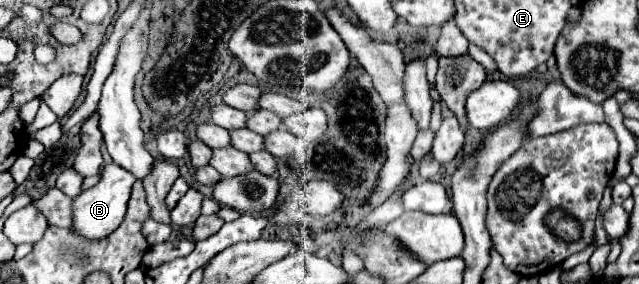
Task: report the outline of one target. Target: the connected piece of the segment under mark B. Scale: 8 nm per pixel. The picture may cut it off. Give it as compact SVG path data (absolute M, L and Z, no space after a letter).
M113 162L107 164L101 170L101 180L93 188L83 190L75 198L75 202L73 202L73 224L71 224L71 230L77 236L81 236L85 240L91 240L91 242L103 240L111 232L115 232L119 228L119 224L123 222L123 218L125 218L127 200L129 200L133 182L135 182L135 176L131 176L131 172L125 172L123 168L119 168Z

